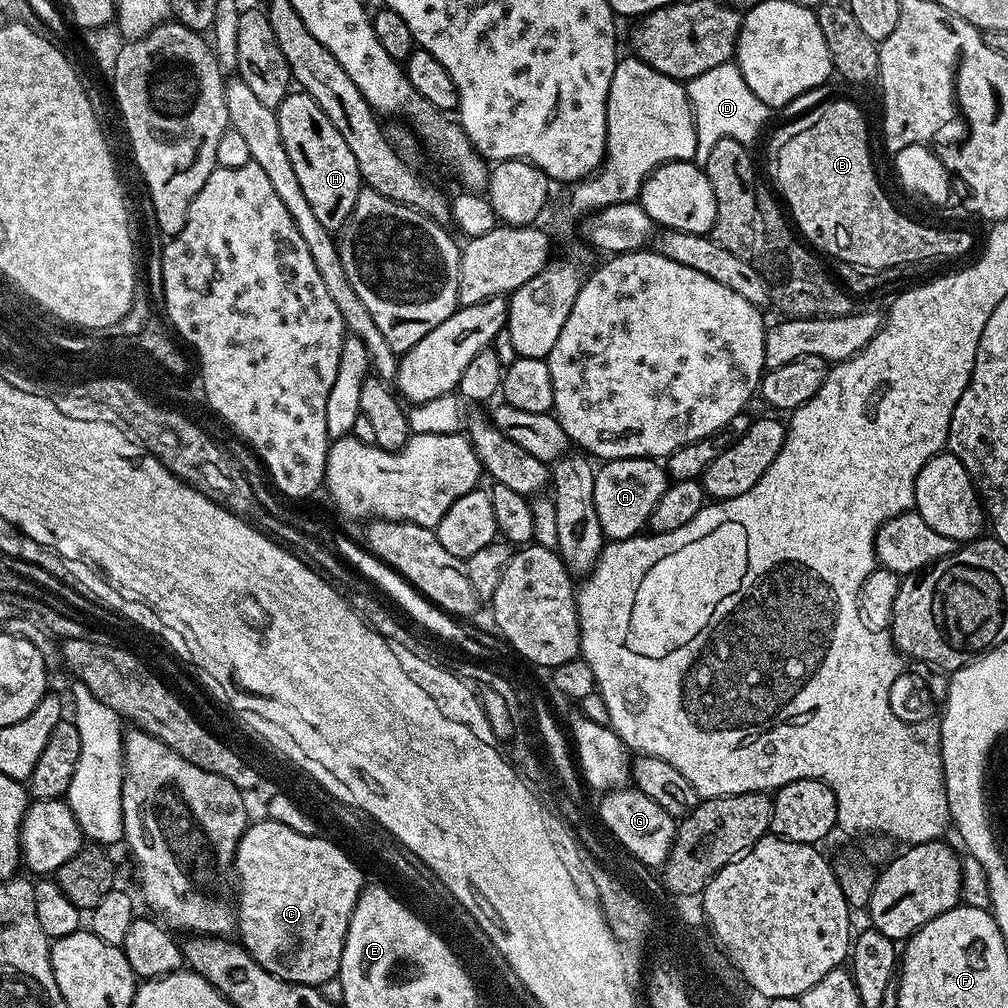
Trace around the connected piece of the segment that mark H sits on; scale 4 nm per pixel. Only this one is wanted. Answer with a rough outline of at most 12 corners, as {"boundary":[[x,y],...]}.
{"boundary":[[303,90],[275,109],[318,222],[339,233],[362,190],[358,162]]}

